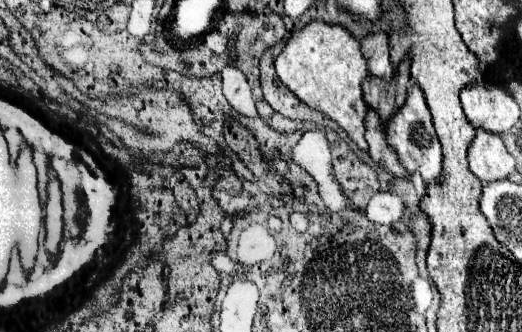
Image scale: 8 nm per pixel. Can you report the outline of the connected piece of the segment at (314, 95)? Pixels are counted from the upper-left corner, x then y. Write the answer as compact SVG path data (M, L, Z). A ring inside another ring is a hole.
M312 20L302 30L294 32L282 54L276 58L276 72L280 82L292 90L300 102L332 118L346 130L362 152L368 152L368 144L364 140L366 104L362 100L362 84L368 78L368 68L360 52L360 44L342 26Z

